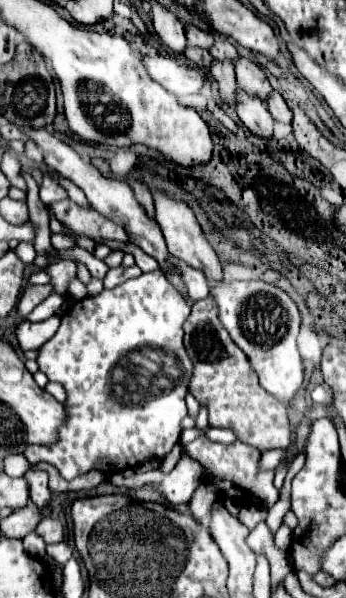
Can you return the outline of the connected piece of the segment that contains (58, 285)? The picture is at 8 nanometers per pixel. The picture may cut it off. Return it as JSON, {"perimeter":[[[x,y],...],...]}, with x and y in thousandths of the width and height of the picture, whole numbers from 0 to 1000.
{"perimeter":[[[185,433],[185,436],[168,436],[168,440],[145,443],[145,446],[133,446],[127,453],[150,463],[145,473],[150,473],[150,480],[156,480],[156,490],[191,493],[197,470],[202,470],[208,463],[220,463],[220,443],[214,443],[214,436]]]}

